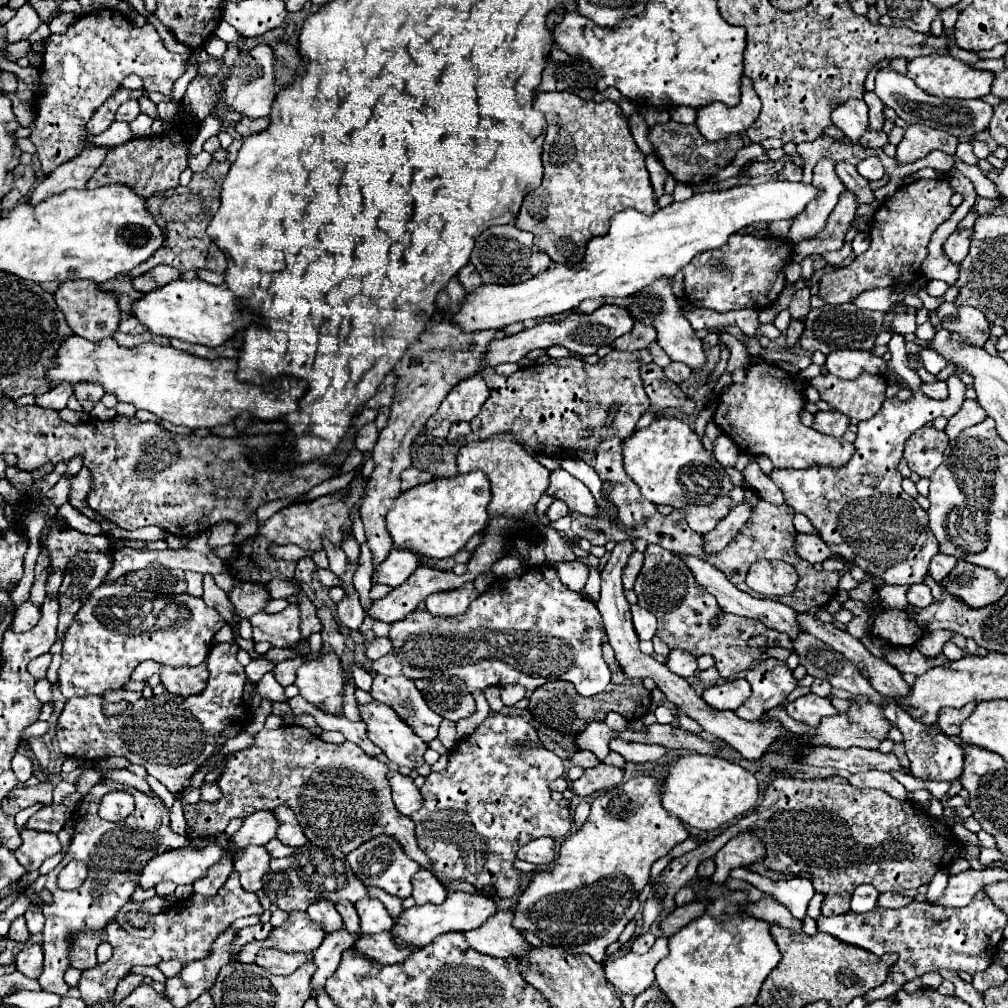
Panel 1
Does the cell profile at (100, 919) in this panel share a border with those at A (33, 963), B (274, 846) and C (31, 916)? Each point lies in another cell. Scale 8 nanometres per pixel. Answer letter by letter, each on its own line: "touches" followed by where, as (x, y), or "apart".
A: touches (42, 960)
B: apart
C: touches (42, 914)

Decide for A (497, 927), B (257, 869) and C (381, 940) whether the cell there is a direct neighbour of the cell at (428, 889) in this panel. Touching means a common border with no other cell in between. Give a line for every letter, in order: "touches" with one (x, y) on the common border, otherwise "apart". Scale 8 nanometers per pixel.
A: apart
B: apart
C: apart

